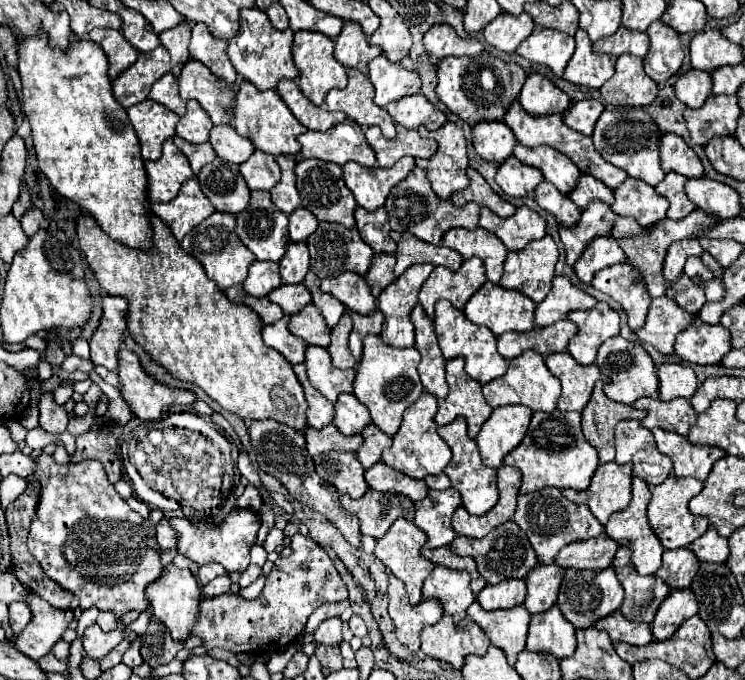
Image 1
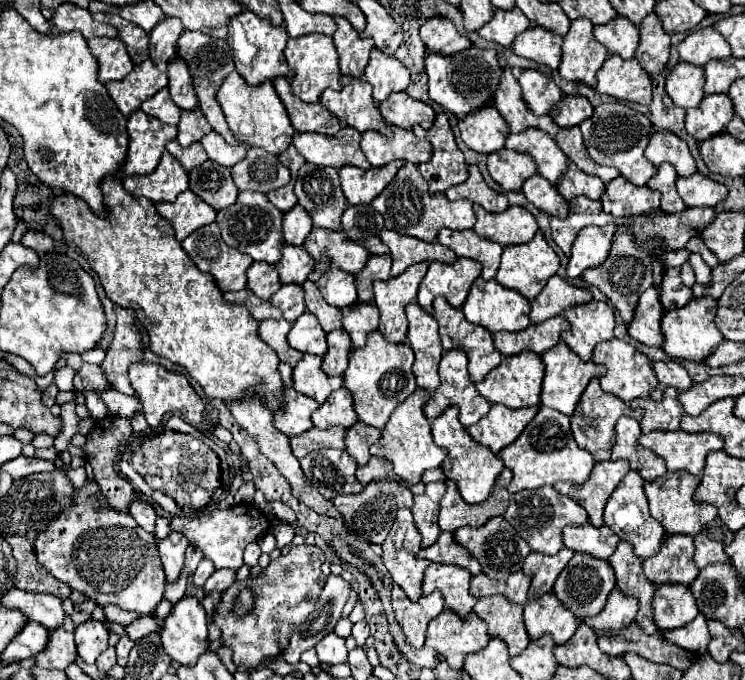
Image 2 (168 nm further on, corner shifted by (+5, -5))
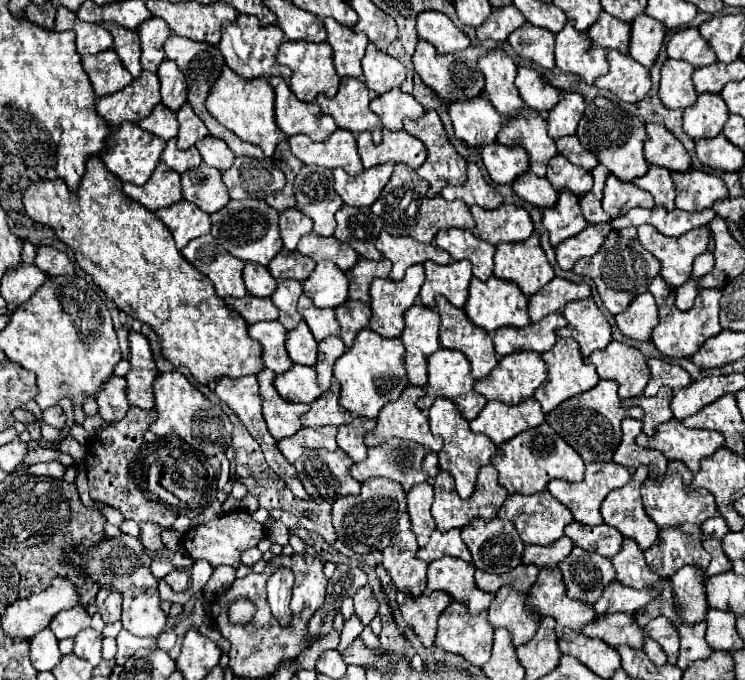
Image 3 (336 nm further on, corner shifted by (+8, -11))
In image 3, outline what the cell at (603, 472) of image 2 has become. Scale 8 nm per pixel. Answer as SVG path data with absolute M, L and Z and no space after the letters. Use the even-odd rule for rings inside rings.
M613 461L609 463L587 463L587 469L585 469L585 479L581 483L569 483L569 481L561 481L561 479L555 479L547 485L549 493L559 499L565 507L569 507L569 511L573 513L575 521L579 523L585 523L585 525L601 525L603 523L603 517L599 513L601 509L601 503L603 499L613 491L613 489L619 489L623 487L627 481L631 479L631 471L623 465L617 465Z

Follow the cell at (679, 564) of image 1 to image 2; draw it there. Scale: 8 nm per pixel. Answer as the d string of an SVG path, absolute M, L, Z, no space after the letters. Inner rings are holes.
M684 533L670 535L660 545L660 551L644 561L644 575L654 585L668 581L690 585L698 573L700 569L694 565L694 537Z

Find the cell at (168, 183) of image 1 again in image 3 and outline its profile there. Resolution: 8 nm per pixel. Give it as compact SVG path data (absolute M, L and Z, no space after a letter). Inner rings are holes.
M163 161L159 163L159 167L153 171L151 179L145 185L137 187L133 183L123 183L123 191L127 197L145 205L149 211L169 207L183 199L179 173L169 169Z

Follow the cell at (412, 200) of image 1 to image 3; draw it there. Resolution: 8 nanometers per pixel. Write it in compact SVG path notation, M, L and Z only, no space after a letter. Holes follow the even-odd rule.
M399 163L395 165L395 171L389 179L389 183L385 185L385 189L381 191L379 199L371 205L371 211L383 219L383 229L391 235L403 237L409 235L413 239L417 239L419 243L431 243L437 235L437 231L441 229L473 229L475 221L471 217L469 207L463 201L445 201L443 197L427 197L427 189L429 183L421 181L415 177L415 171L405 165Z

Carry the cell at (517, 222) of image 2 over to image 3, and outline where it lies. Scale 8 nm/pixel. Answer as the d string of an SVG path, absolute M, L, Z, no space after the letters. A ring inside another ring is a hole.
M505 203L493 211L473 205L471 213L475 219L473 235L491 245L497 245L501 241L509 241L509 243L523 241L533 233L533 223L529 213L517 205Z

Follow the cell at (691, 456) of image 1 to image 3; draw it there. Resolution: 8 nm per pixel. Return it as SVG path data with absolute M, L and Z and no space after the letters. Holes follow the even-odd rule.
M671 419L661 423L651 437L641 433L635 443L639 447L657 449L667 457L667 461L681 461L689 471L697 473L699 461L723 447L723 435L709 429L687 429L681 421Z

